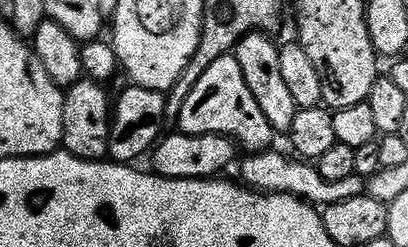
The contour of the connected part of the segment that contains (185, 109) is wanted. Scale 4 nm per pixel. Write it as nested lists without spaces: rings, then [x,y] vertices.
[[[233,54],[216,58],[213,63],[193,82],[193,90],[185,94],[185,102],[181,102],[181,110],[177,117],[178,131],[189,134],[212,132],[234,140],[240,149],[248,153],[261,152],[272,147],[273,130],[265,114],[261,114],[257,101],[253,98],[249,86],[245,86],[245,78],[241,75],[241,66]]]

